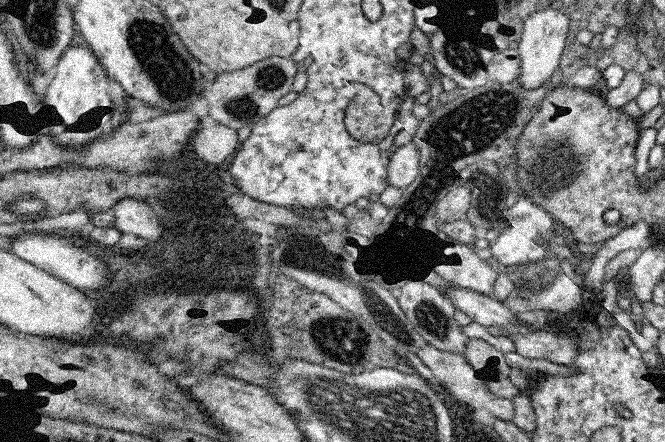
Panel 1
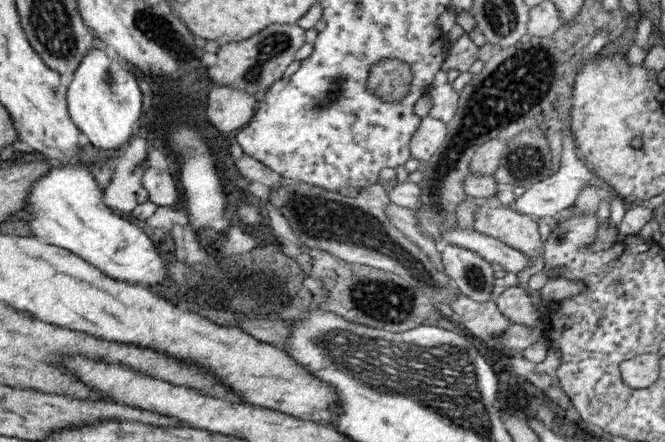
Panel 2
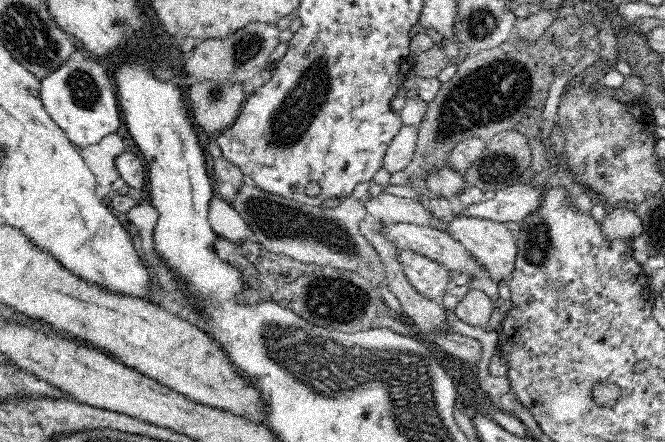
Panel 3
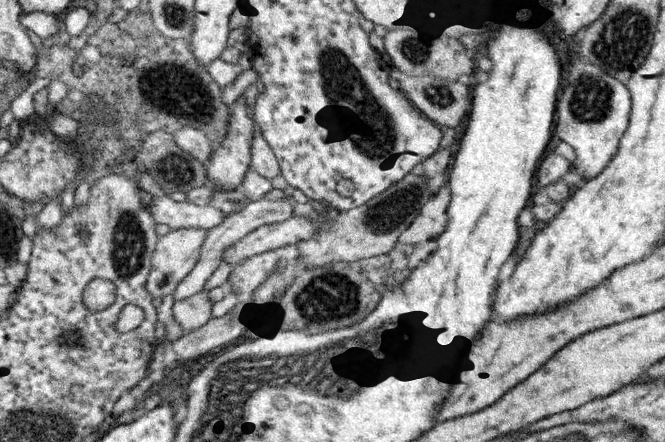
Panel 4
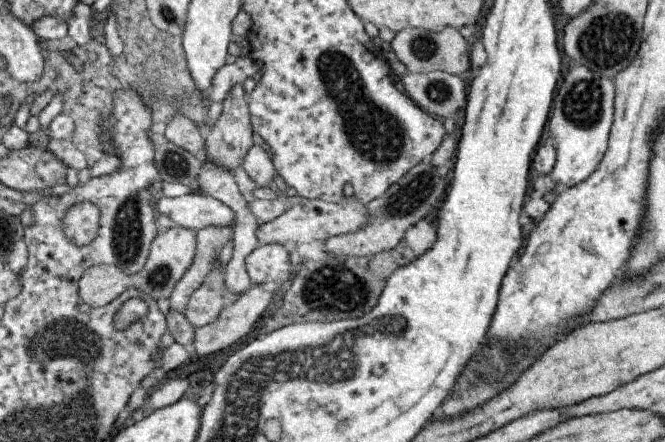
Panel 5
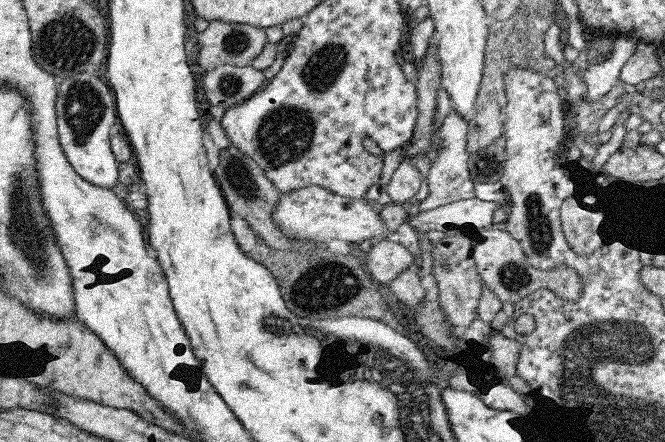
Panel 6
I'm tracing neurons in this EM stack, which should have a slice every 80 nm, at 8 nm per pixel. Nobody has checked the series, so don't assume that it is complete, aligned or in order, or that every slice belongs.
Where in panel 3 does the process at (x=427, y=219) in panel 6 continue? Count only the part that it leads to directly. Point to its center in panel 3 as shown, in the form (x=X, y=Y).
(x=513, y=205)

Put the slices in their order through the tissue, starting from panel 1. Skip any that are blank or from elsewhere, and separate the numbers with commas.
1, 2, 3, 4, 5, 6

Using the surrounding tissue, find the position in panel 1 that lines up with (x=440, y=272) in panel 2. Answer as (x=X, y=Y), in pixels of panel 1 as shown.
(x=393, y=308)

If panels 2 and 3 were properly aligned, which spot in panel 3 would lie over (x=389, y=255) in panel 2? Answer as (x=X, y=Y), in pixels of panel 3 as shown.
(x=350, y=258)

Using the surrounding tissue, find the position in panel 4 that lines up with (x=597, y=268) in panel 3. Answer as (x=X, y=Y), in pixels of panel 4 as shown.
(x=67, y=279)

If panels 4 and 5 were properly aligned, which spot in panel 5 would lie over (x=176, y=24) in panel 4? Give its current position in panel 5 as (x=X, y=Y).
(x=175, y=31)

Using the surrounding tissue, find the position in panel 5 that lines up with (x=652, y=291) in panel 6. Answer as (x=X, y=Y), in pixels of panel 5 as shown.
(x=16, y=292)

